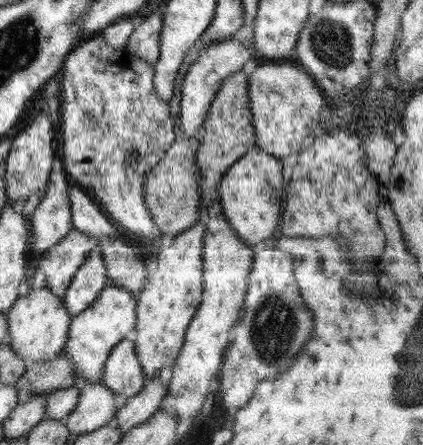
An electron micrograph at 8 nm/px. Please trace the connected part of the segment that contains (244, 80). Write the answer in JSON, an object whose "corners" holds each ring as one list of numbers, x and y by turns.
{"corners":[[243,70,234,73,223,81,222,87,215,94,211,102,205,123,200,133,200,144,196,149,196,165,201,174,201,207,202,212,215,201,219,193,219,183,223,175,242,155,256,146,256,135,249,109,248,74]]}

